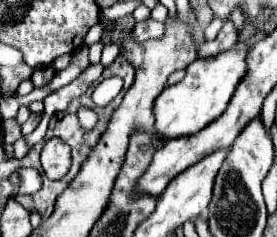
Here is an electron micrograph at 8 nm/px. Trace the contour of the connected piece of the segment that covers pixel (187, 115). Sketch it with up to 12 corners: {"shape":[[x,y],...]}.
{"shape":[[245,44],[197,58],[153,106],[167,142],[225,112],[245,76]]}

